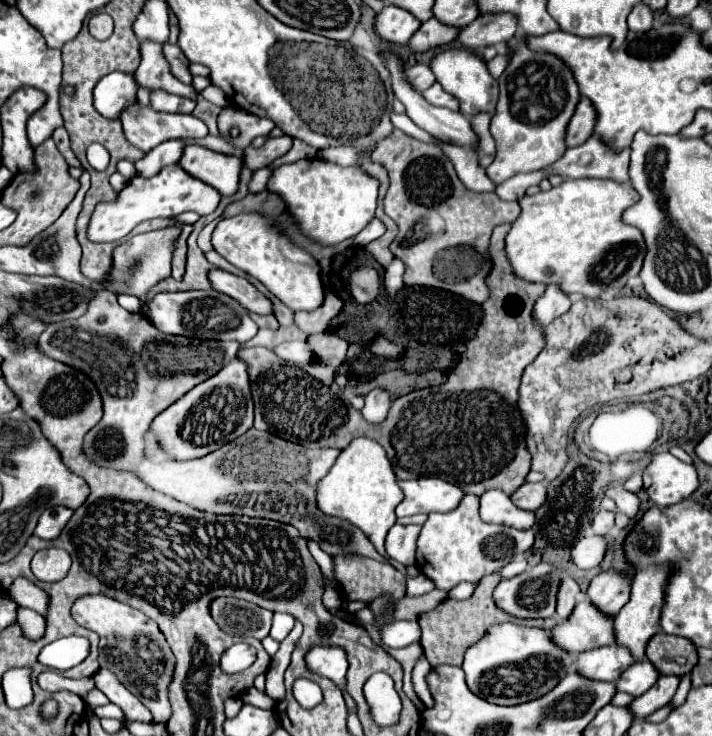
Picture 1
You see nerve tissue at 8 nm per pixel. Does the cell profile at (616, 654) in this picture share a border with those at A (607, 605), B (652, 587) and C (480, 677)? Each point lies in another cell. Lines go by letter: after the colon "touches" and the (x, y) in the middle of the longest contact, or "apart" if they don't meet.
A: apart
B: touches (627, 649)
C: touches (573, 662)

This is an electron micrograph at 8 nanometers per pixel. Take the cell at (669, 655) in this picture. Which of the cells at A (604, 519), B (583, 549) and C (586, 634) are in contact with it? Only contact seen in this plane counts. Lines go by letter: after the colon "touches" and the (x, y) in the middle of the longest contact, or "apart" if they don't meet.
A: apart
B: apart
C: apart

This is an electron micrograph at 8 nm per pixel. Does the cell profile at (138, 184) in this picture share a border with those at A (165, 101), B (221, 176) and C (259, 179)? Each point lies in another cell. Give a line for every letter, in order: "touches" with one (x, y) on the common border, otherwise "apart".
A: apart
B: touches (199, 179)
C: apart

